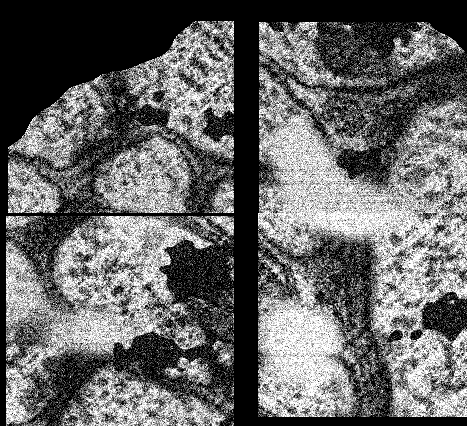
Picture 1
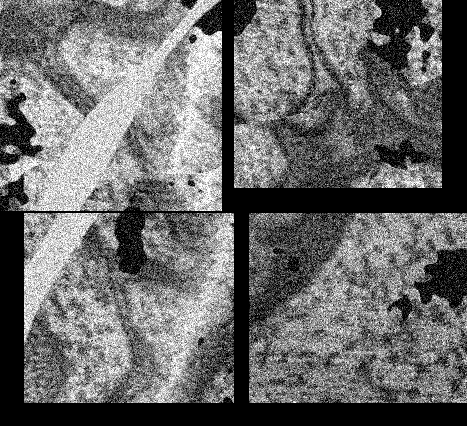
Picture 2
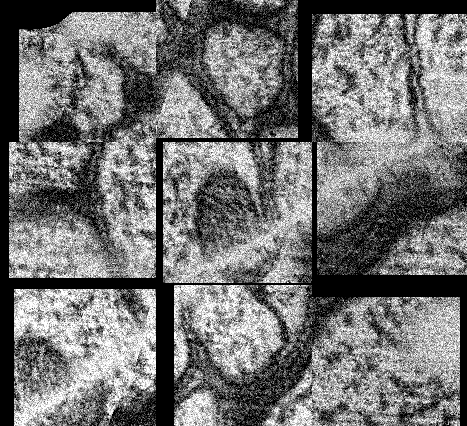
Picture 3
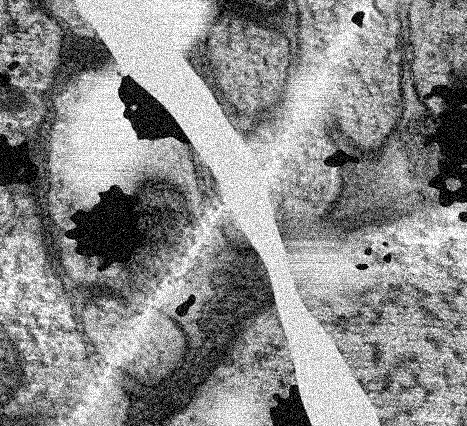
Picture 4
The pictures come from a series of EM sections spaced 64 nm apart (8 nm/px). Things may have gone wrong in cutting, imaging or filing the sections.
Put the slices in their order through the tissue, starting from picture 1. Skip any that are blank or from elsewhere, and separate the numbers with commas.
1, 4, 3, 2

